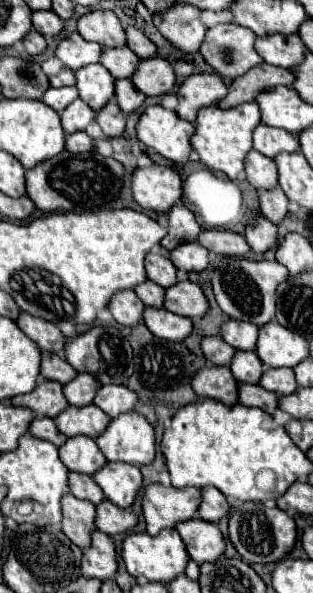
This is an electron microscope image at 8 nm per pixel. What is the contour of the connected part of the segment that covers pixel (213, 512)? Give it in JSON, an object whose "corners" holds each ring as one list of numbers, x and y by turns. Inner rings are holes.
{"corners":[[201,489,201,505,197,509,197,515,203,521,211,521,217,523,223,515,229,513,229,503,223,497,223,493,219,493,219,489]]}

